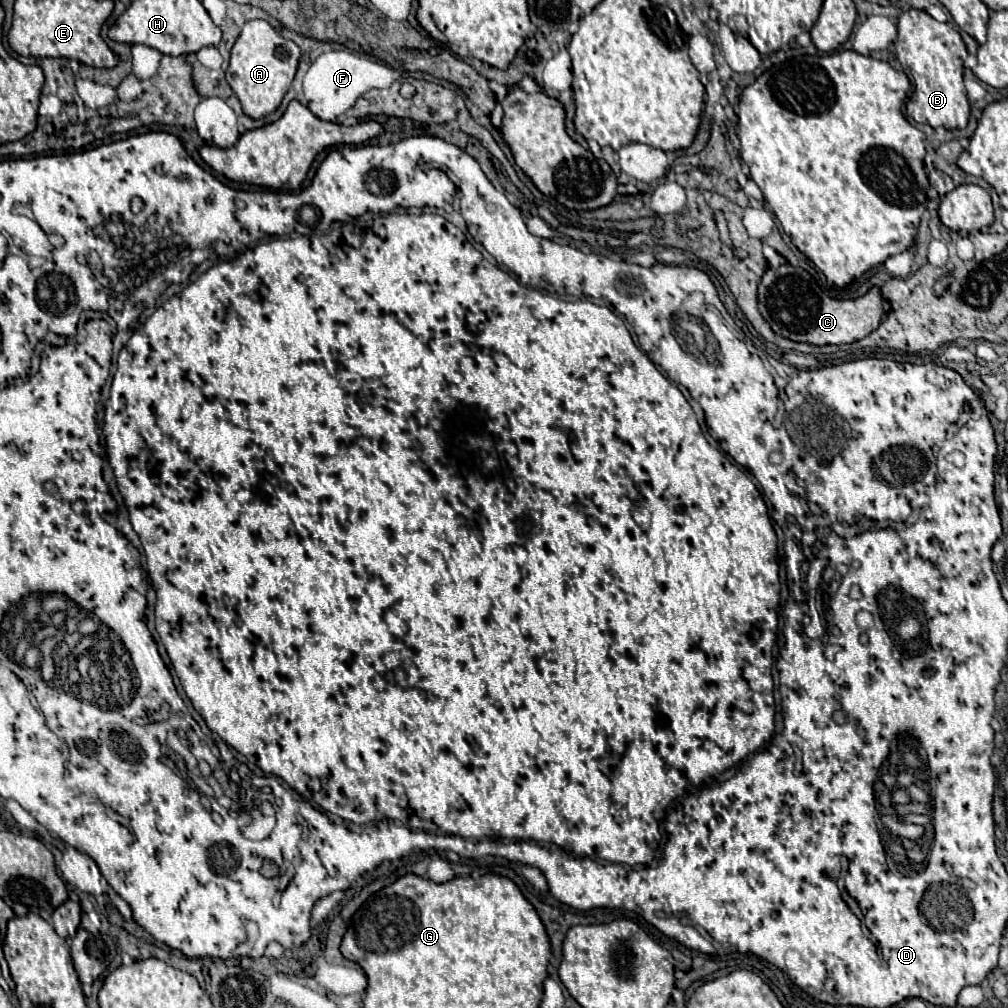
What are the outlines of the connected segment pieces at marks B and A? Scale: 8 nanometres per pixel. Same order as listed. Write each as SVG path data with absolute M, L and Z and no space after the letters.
M919 9L901 13L897 31L897 59L915 83L913 95L907 103L909 115L917 123L929 123L933 129L965 129L969 121L969 101L963 87L963 59L967 57L967 49L961 35L951 25L939 23L929 13Z
M253 19L243 25L241 35L237 37L231 49L231 61L227 67L227 83L239 97L243 113L247 117L261 119L279 107L283 95L291 87L299 57L301 57L299 47L293 41L283 39L267 21Z

